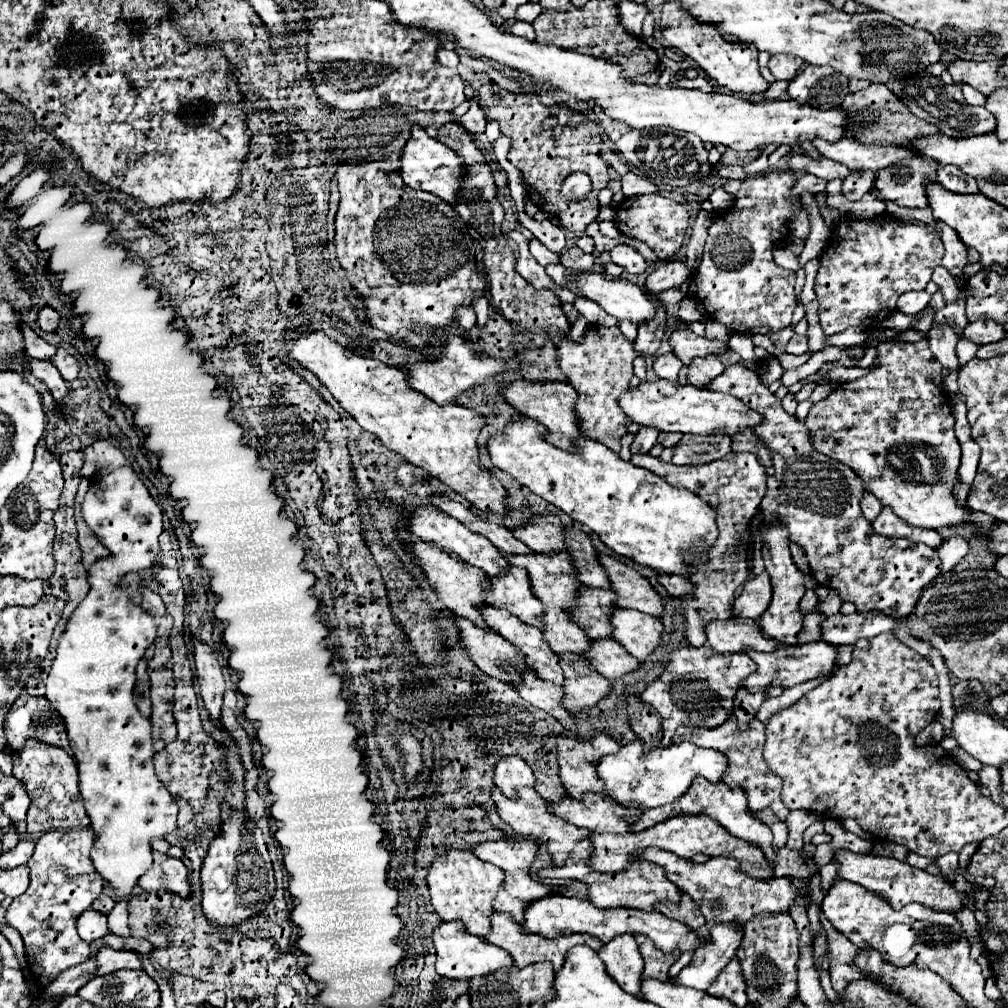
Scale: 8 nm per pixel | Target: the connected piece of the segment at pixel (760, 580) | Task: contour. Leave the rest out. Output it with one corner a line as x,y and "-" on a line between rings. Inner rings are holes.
761,572
747,580
743,592
733,602
733,616
759,618
771,602
771,584
767,572

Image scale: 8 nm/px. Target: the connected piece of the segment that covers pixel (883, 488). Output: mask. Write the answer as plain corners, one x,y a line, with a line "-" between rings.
925,338
919,342
881,342
877,346
875,364
877,362
879,368
873,368
867,376
839,386
825,400
811,406
805,424
817,452
823,452
825,456
853,468
855,474
861,476
867,492
877,496
883,506
893,508
899,518
913,526
939,528
963,522
969,516
969,508
957,506
953,496
961,448
953,430
955,418
951,412
951,402
941,388
943,366
935,360

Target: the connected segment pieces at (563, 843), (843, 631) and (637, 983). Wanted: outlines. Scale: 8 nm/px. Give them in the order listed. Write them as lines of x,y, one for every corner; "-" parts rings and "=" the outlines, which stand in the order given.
493,788
491,790
491,798
493,798
497,814
503,818
503,822
507,822
517,834
523,834
523,836
527,836
531,840
541,842
549,850
551,860
557,866
561,866
565,862
567,854
575,848
575,844
579,840
589,838
589,832
585,828
573,826
573,824
565,822
563,818
551,814
547,810
547,802
533,788
517,788
517,796
515,798
507,798
507,796
503,796
503,792
499,792
499,788
=
881,612
867,614
833,614
823,620
823,636
821,640
827,644
855,644
861,638
873,638
881,632
891,632
897,620
891,616
883,616
=
617,936
599,950
599,958
605,962
607,974
625,992
641,998
643,958
637,950
637,942
633,936

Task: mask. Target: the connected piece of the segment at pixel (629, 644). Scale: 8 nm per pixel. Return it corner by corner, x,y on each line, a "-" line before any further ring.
615,608
611,614
613,638
639,662
643,662
661,642
663,624
655,616
647,616
639,610

